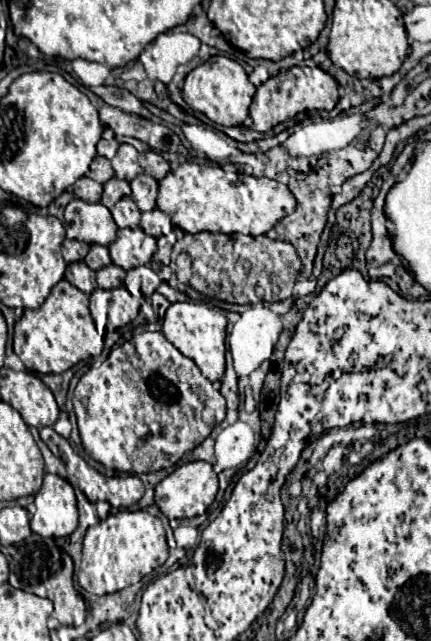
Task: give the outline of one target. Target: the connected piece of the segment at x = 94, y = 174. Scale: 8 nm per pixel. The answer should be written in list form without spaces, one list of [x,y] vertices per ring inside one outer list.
[[[96,157],[96,159],[92,161],[92,165],[90,165],[88,177],[104,185],[108,179],[112,179],[112,177],[114,177],[114,171],[112,171],[110,161],[108,161],[106,157]]]

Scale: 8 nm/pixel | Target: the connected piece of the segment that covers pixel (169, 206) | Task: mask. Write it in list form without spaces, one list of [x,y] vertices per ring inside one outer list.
[[[182,163],[160,181],[158,209],[168,213],[172,223],[186,233],[218,231],[218,233],[246,233],[264,235],[282,217],[290,215],[296,199],[290,189],[268,177],[254,177],[244,173],[226,173],[218,165]]]

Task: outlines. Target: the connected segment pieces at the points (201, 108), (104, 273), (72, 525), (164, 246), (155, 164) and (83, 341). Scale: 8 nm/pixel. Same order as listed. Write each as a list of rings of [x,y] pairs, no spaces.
[[[214,55],[186,75],[182,97],[194,111],[206,115],[212,123],[222,127],[236,127],[242,125],[248,117],[248,107],[252,103],[254,91],[256,87],[250,83],[246,71],[236,61],[224,55]]]
[[[108,265],[96,273],[96,281],[98,281],[100,289],[116,289],[124,283],[124,275],[126,275],[126,271],[122,267]]]
[[[46,473],[42,489],[34,497],[34,515],[30,527],[40,537],[68,537],[78,527],[78,507],[72,485]]]
[[[165,236],[157,239],[157,250],[154,253],[154,260],[160,262],[162,265],[170,265],[171,262],[172,245],[168,243]]]
[[[146,151],[146,153],[140,153],[138,155],[138,163],[140,167],[144,169],[144,173],[152,175],[154,179],[162,179],[168,171],[170,171],[170,163],[156,151]]]
[[[62,279],[52,287],[50,297],[40,309],[26,309],[16,323],[13,350],[32,373],[64,373],[80,361],[98,357],[104,349],[104,337],[98,335],[88,311],[88,295]]]

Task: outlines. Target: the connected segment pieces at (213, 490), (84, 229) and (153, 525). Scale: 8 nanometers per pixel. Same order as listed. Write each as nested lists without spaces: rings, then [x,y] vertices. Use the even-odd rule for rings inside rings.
[[[192,461],[180,465],[174,473],[162,479],[155,487],[155,504],[168,519],[182,519],[182,517],[196,517],[206,513],[210,503],[218,493],[218,477],[210,463],[206,461]]]
[[[72,199],[64,211],[64,227],[68,239],[84,243],[110,245],[116,239],[116,223],[112,223],[110,211],[102,203],[86,203]]]
[[[118,511],[94,527],[88,527],[82,551],[78,583],[94,595],[106,595],[138,583],[168,559],[166,531],[162,521],[148,511]]]

